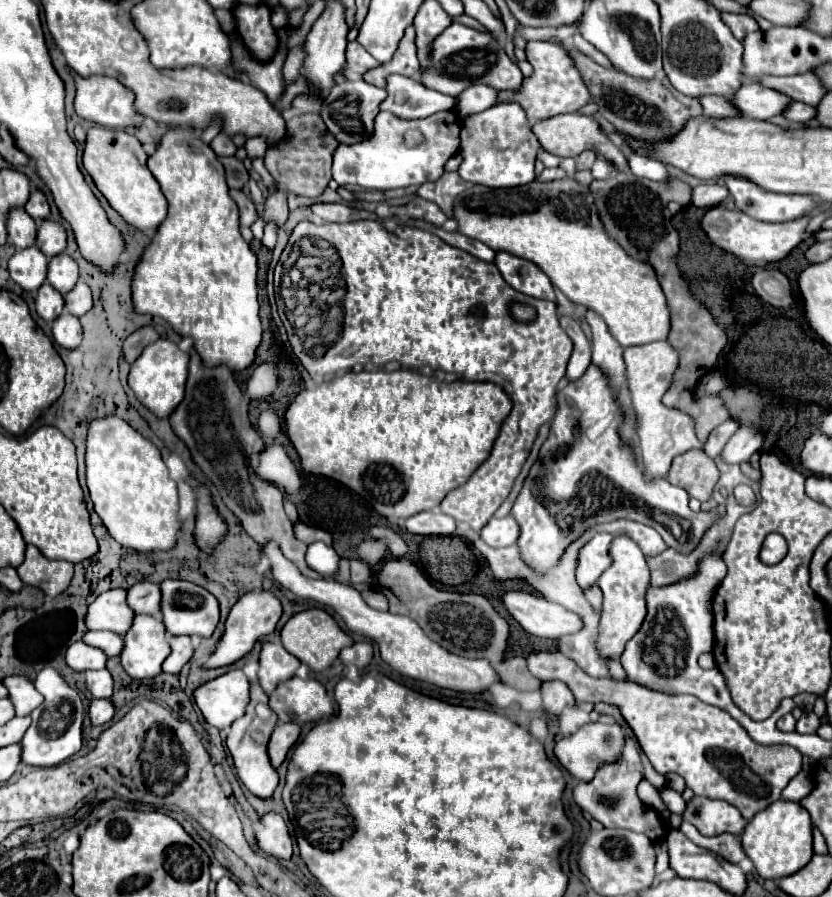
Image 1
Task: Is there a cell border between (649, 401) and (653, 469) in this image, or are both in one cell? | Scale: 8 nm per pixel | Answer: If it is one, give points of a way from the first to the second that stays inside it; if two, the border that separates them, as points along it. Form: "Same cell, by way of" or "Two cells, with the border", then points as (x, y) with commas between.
Same cell, by way of (655, 435)

